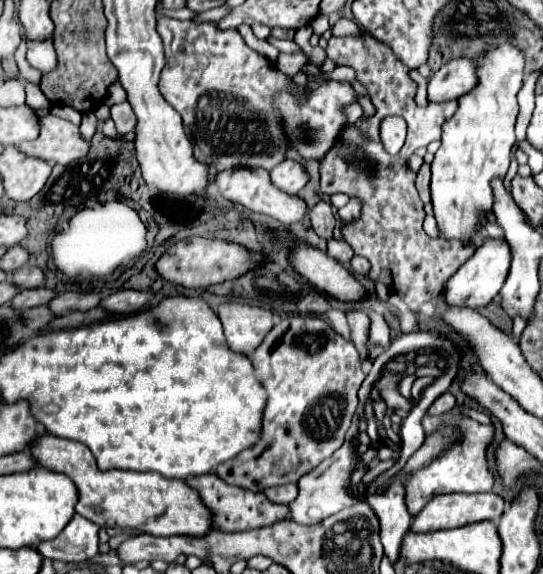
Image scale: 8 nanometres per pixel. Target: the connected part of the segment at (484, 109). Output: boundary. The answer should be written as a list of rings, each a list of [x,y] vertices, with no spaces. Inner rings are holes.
[[[512,43],[486,47],[482,55],[476,59],[476,75],[478,75],[478,85],[466,95],[458,97],[456,113],[442,125],[442,145],[432,161],[432,181],[430,181],[432,205],[434,205],[434,217],[438,221],[440,237],[444,239],[468,241],[468,237],[474,237],[476,223],[480,221],[480,217],[492,209],[494,199],[488,183],[492,177],[506,175],[510,165],[510,149],[516,141],[514,125],[520,111],[516,95],[524,81],[524,53]]]

